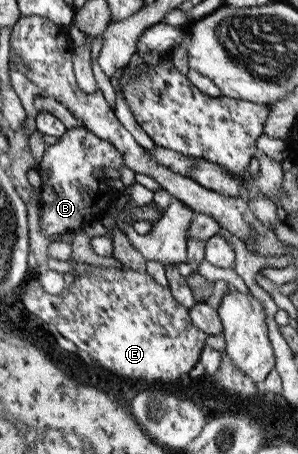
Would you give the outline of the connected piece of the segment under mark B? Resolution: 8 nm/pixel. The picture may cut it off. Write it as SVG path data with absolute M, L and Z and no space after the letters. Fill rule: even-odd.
M84 126L67 130L59 137L59 142L47 146L36 171L42 178L40 227L50 241L78 229L93 230L98 227L96 217L105 215L108 207L121 195L109 187L112 179L104 175L106 167L120 169L126 167L126 163L113 143Z

